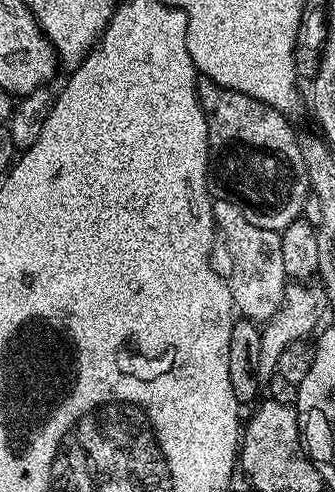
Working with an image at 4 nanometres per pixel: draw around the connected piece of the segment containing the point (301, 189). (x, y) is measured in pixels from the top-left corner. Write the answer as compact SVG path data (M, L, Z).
M203 76L196 79L196 94L200 98L200 107L204 109L204 115L208 121L208 145L210 147L210 182L214 187L216 198L224 198L230 204L234 204L238 208L238 212L242 212L242 216L246 216L246 220L250 220L250 224L258 224L258 228L266 228L283 232L295 218L301 217L304 213L304 201L308 198L310 187L308 185L308 173L306 172L306 164L302 160L302 152L298 141L297 131L292 131L292 126L287 122L285 115L279 110L275 110L273 106L262 104L258 100L254 100L250 96L246 96L242 92L234 92L228 90L225 86L220 86L217 82L211 82Z

